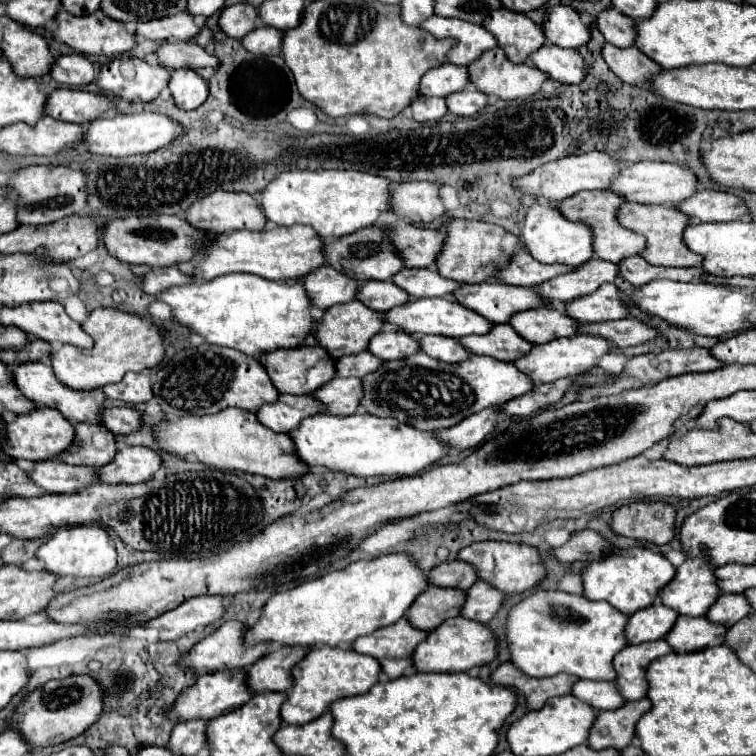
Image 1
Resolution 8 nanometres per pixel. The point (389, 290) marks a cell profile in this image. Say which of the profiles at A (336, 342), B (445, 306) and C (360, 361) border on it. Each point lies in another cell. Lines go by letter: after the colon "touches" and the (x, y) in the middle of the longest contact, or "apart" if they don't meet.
A: touches (370, 306)
B: touches (398, 306)
C: apart

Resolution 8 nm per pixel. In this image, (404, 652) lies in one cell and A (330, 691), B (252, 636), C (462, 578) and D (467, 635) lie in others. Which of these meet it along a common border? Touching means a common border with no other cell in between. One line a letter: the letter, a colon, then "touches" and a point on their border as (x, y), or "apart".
A: touches (367, 654)
B: touches (375, 630)
C: apart
D: touches (414, 648)

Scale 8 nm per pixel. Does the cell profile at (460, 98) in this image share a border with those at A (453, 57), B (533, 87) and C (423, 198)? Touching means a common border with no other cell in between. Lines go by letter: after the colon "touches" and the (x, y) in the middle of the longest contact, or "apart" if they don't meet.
A: apart
B: touches (478, 90)
C: apart

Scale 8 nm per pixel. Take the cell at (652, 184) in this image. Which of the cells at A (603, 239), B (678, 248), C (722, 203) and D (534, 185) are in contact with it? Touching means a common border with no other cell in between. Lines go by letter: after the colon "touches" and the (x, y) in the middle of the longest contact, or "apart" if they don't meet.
A: touches (619, 193)
B: touches (653, 203)
C: touches (688, 198)
D: touches (616, 178)

